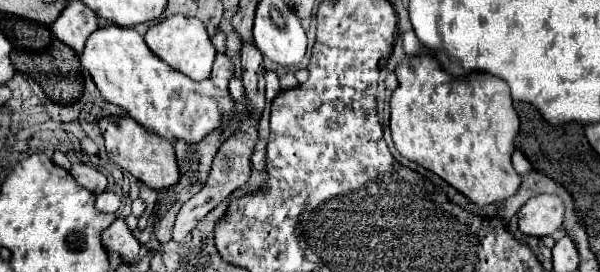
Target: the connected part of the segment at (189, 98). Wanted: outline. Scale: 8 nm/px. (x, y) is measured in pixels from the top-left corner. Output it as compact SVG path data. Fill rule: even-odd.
M110 24L88 36L80 54L80 64L90 72L106 102L122 106L138 124L170 142L184 140L188 144L196 144L214 128L222 128L222 116L234 118L236 114L228 94L228 80L234 66L226 54L216 54L208 80L190 82L184 74L156 58L134 28Z

